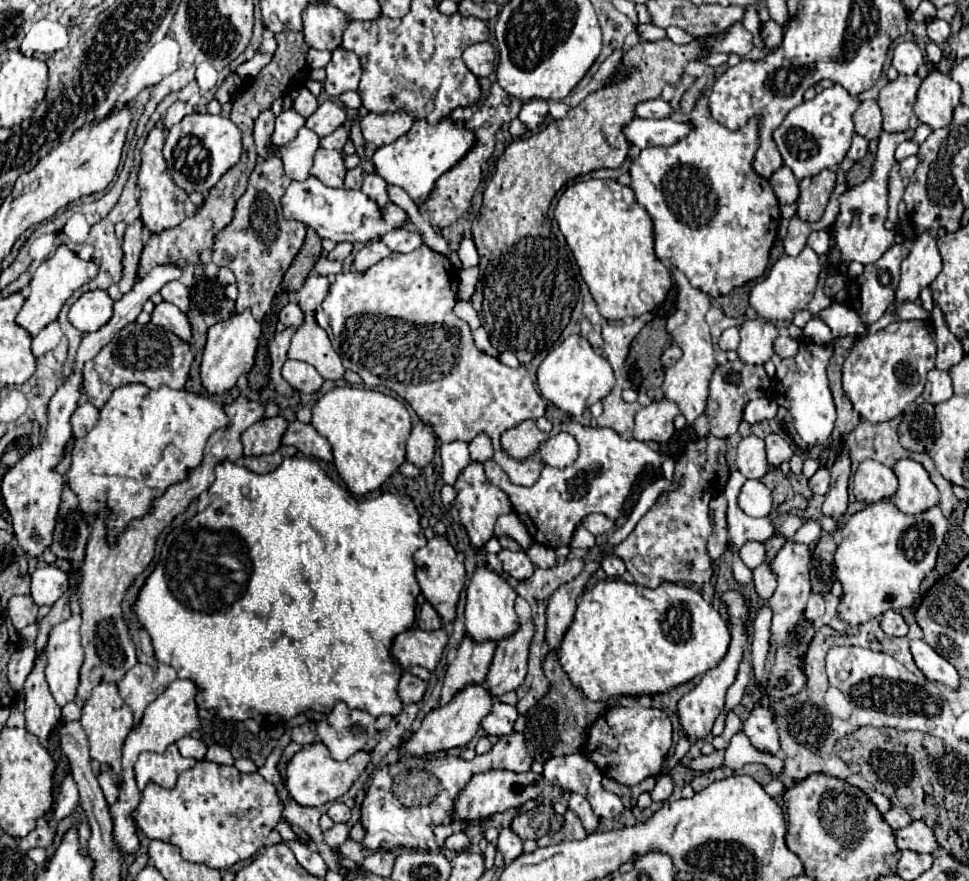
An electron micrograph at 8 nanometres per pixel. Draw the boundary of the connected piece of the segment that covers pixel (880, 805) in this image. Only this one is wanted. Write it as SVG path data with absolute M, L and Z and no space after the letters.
M863 789L863 793L869 797L869 801L879 809L879 811L887 811L889 807L891 807L891 803L889 803L889 799L885 797L885 795L881 795L881 793L877 793L875 789Z

